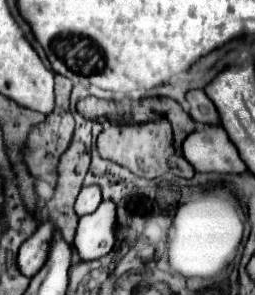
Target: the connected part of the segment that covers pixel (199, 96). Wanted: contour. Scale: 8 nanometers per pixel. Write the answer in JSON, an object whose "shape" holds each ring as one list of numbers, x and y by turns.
{"shape":[[201,89,187,91,185,99,189,103,189,115,193,117,193,121,197,121,197,123,219,123,219,115,217,115,215,105,211,103,211,99]]}

